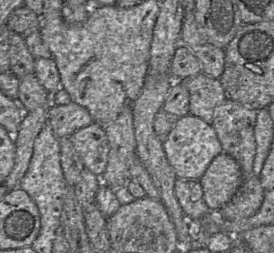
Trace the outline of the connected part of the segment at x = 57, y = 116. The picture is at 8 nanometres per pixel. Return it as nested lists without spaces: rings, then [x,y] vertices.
[[[74,102],[67,105],[53,104],[48,111],[48,124],[58,139],[70,137],[92,122],[93,118],[89,111]]]

